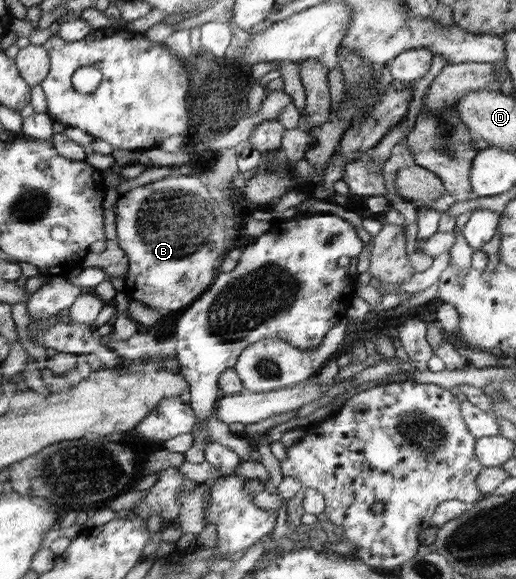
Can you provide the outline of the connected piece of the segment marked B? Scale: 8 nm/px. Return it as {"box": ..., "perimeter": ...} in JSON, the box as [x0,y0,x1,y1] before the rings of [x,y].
{"box":[115,175,227,313],"perimeter":[[[170,175],[120,194],[115,210],[118,234],[115,242],[128,258],[123,297],[135,299],[163,313],[182,311],[213,284],[212,271],[225,259],[224,243],[227,243],[227,239],[221,203],[216,197],[210,197],[208,188],[201,177]]]}

